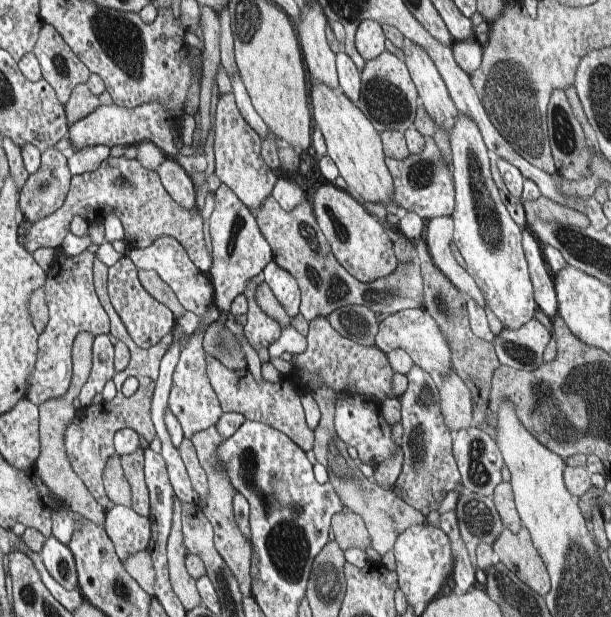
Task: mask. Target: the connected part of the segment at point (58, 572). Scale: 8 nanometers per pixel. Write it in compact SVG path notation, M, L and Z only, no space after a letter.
M53 535L46 537L42 551L38 553L46 571L66 590L78 588L77 571L72 552Z

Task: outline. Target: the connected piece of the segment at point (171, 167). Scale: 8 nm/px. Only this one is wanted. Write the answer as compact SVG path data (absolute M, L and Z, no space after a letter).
M166 156L156 170L163 188L168 195L180 206L187 210L195 208L195 187L186 173L174 160Z

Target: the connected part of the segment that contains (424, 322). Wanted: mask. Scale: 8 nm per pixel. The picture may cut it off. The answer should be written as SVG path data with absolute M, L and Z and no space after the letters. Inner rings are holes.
M424 308L402 310L389 315L379 324L378 333L375 335L374 346L386 354L389 351L400 348L404 350L412 361L422 370L437 373L444 377L450 373L453 366L452 351L449 343L442 335L441 328L437 326L433 316L426 313Z

